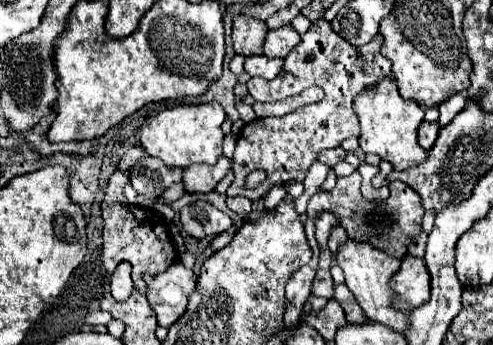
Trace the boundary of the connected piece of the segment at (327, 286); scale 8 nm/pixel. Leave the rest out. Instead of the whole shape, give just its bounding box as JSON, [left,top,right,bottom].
[313,270,333,298]

